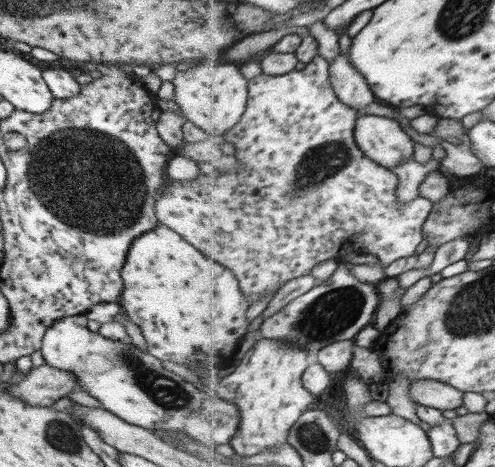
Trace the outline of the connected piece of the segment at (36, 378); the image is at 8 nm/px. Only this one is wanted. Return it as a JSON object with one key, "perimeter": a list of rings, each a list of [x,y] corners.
{"perimeter":[[[45,363],[31,368],[21,381],[4,389],[27,405],[40,407],[49,407],[75,390],[78,390],[78,382],[71,371],[59,371]]]}

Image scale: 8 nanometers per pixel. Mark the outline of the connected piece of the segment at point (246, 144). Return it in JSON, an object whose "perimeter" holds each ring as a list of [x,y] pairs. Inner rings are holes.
{"perimeter":[[[317,56],[303,70],[295,70],[282,76],[270,76],[262,73],[253,78],[251,88],[253,88],[253,102],[257,100],[255,102],[257,108],[267,108],[267,102],[269,102],[269,106],[273,110],[251,110],[249,108],[247,116],[243,116],[241,122],[223,135],[220,141],[225,144],[229,152],[228,164],[208,169],[205,175],[195,178],[195,182],[193,180],[185,182],[185,184],[169,182],[166,188],[161,189],[154,202],[154,213],[157,220],[163,226],[167,226],[169,230],[177,232],[183,240],[187,240],[191,246],[195,246],[209,260],[215,260],[215,256],[219,256],[219,262],[223,266],[231,268],[235,272],[235,276],[239,276],[239,282],[243,284],[243,292],[247,292],[246,298],[250,304],[259,302],[265,294],[275,295],[276,291],[294,278],[311,275],[313,268],[326,260],[338,258],[340,262],[344,263],[345,256],[349,256],[351,252],[372,254],[378,257],[385,266],[389,266],[391,262],[395,262],[399,258],[413,256],[415,250],[419,248],[419,244],[425,240],[423,227],[434,208],[434,202],[420,196],[407,206],[403,206],[399,202],[398,187],[401,181],[399,181],[398,174],[371,160],[371,157],[368,157],[358,145],[354,135],[355,127],[358,124],[358,112],[350,105],[344,104],[338,97],[338,93],[335,92],[334,86],[331,85],[330,64],[327,64],[327,60],[323,56]]]}

